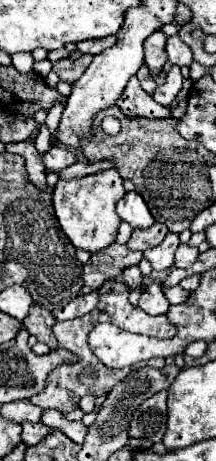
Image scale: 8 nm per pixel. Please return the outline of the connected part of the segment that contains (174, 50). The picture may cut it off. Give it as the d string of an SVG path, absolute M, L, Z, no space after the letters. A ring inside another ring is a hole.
M179 36L167 38L167 54L169 54L169 62L177 64L177 66L189 66L193 62L191 48L187 44L183 44L179 40Z

